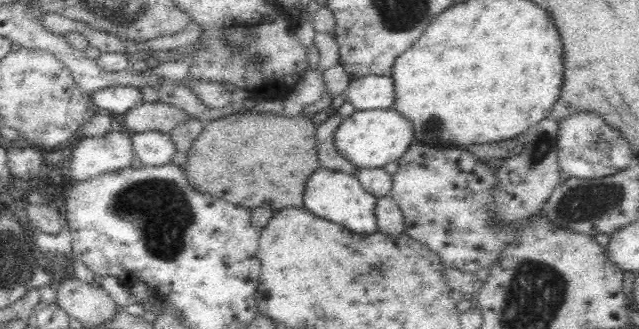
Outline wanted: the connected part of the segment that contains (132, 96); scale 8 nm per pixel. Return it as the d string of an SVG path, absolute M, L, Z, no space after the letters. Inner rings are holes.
M114 85L104 87L91 95L91 101L101 111L108 111L111 115L119 117L126 111L143 103L142 93L137 87L131 85Z

